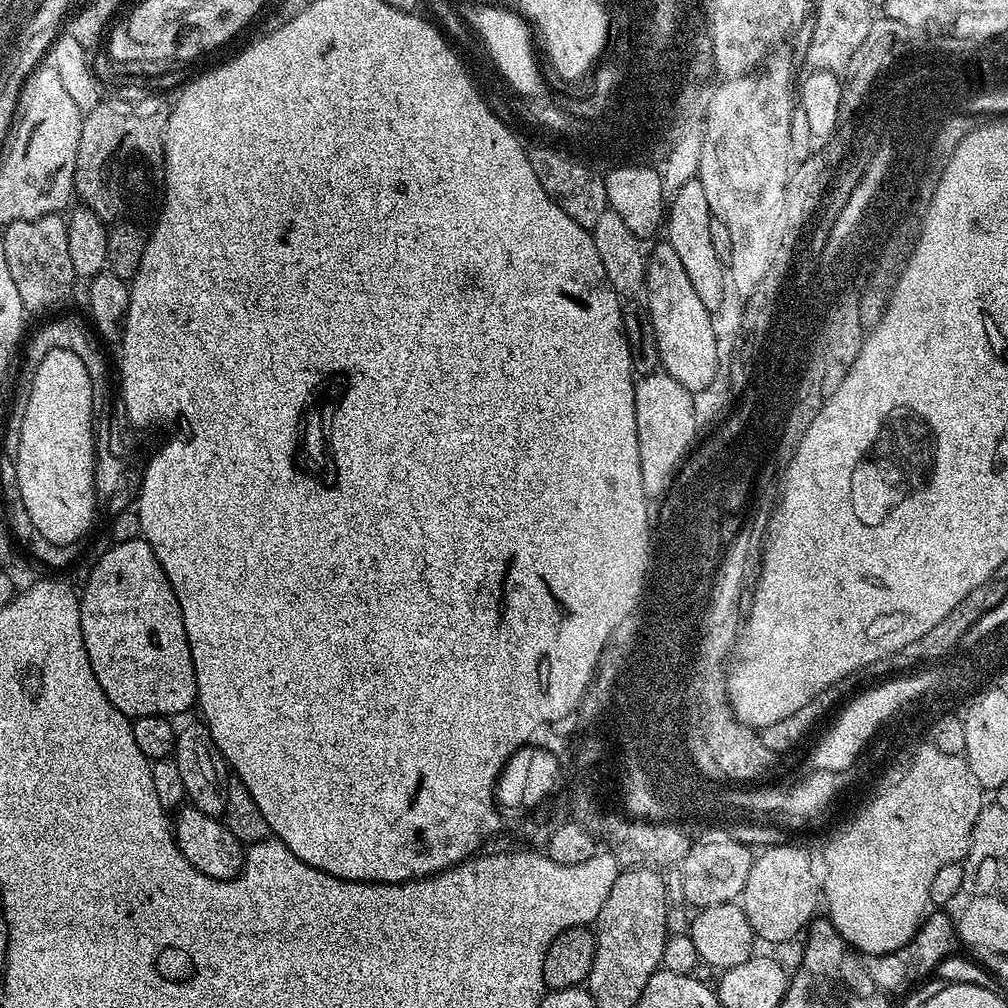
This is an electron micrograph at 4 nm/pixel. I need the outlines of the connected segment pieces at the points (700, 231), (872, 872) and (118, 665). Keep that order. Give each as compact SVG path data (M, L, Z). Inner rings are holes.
M691 178L681 186L676 192L676 197L671 197L666 208L666 232L668 236L666 243L674 246L678 253L678 258L682 261L682 266L686 269L686 274L690 277L690 282L694 285L694 290L698 298L702 301L702 306L706 310L715 314L720 307L726 303L724 297L724 280L726 284L726 264L716 253L716 240L712 237L712 224L714 217L710 206L706 202L706 193L702 182L697 178Z
M934 746L921 748L919 756L914 772L909 773L905 783L892 788L884 800L876 800L864 812L864 820L848 836L840 836L832 844L832 852L828 852L828 895L822 898L828 906L827 919L845 942L871 956L896 952L916 937L930 908L930 885L934 877L942 866L959 864L967 856L974 822L978 822L978 814L986 803L985 789L970 774L970 766L963 756L942 754Z
M143 538L121 544L113 543L96 560L88 581L79 593L80 625L86 654L98 678L98 686L116 709L129 718L167 716L176 718L192 703L197 703L196 666L190 654L187 625L182 622L180 601L174 594L164 569L156 557L156 549Z

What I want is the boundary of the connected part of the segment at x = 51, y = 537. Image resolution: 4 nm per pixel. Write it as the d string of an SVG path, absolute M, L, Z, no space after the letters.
M50 350L30 376L30 398L14 459L18 490L30 522L44 540L55 544L83 541L96 516L96 437L91 404L90 374L81 359L70 350Z

